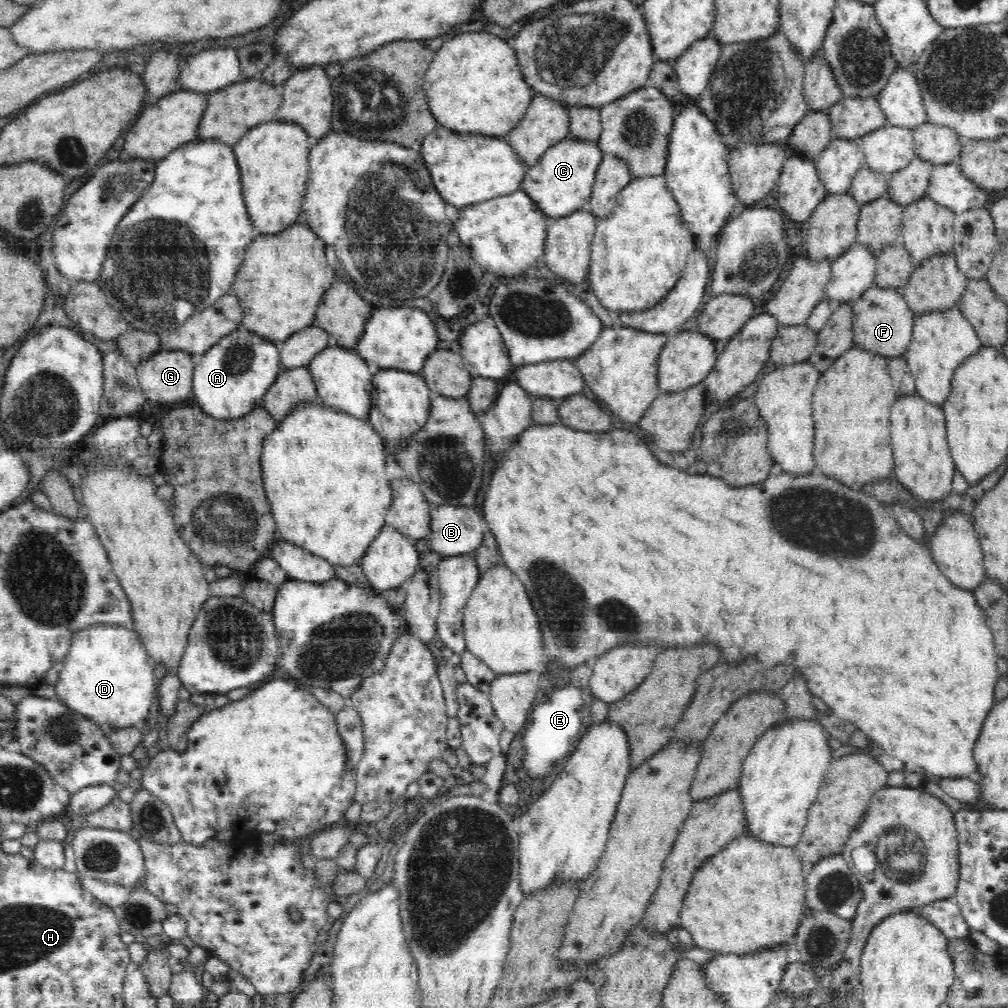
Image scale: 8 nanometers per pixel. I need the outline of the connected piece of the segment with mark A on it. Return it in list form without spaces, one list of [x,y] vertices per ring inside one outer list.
[[[243,327],[230,332],[223,339],[218,340],[215,345],[212,345],[204,354],[192,356],[194,363],[192,396],[194,396],[195,403],[200,405],[200,409],[206,415],[223,421],[247,415],[256,404],[262,404],[267,390],[280,374],[282,370],[280,357],[279,350],[272,341],[249,332]]]

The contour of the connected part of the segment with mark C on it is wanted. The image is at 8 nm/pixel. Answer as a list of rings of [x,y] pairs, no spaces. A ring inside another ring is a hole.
[[[574,137],[561,140],[544,152],[535,165],[526,169],[521,189],[547,219],[559,219],[582,209],[588,211],[596,172],[603,156],[598,141],[582,141]]]

